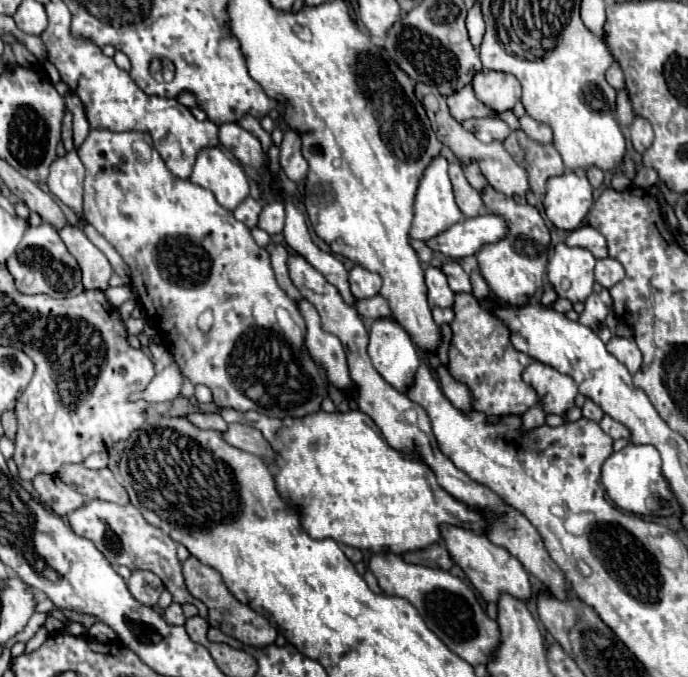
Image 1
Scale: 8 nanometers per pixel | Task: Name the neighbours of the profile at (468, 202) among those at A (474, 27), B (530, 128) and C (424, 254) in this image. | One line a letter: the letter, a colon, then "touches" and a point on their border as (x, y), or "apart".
A: apart
B: apart
C: apart

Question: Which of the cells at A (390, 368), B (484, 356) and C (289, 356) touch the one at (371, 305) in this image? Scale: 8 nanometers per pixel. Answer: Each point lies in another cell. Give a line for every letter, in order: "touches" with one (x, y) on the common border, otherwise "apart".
A: touches (383, 318)
B: apart
C: apart

